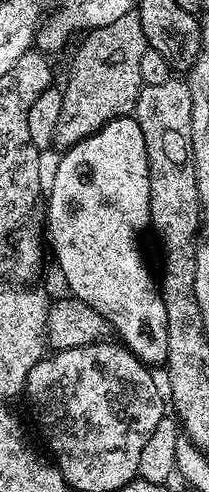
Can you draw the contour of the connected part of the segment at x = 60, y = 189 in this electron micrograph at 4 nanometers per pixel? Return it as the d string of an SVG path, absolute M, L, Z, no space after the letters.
M136 116L120 117L114 121L109 121L99 131L95 131L87 139L75 143L69 149L60 154L61 162L57 165L57 170L53 173L53 186L49 189L49 211L45 217L49 222L45 229L49 232L47 237L47 249L53 252L53 257L57 260L57 265L61 268L61 273L65 276L65 285L70 294L79 298L87 307L91 307L102 317L106 326L111 327L118 333L120 344L150 367L164 366L168 359L167 349L167 325L162 299L158 293L158 286L155 284L155 277L149 274L149 265L145 262L145 253L141 250L141 232L150 228L149 204L151 203L151 183L149 182L149 168L147 167L147 147L143 143L143 131L139 131L139 123Z

